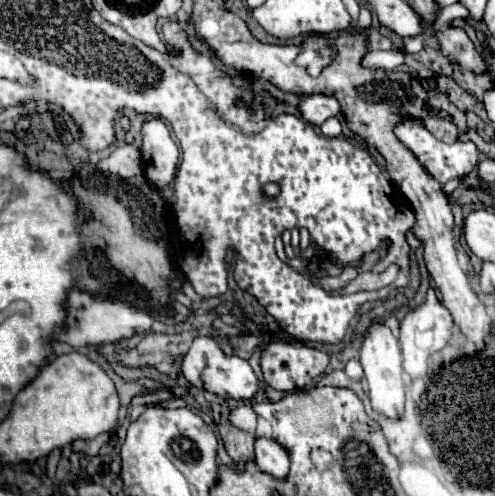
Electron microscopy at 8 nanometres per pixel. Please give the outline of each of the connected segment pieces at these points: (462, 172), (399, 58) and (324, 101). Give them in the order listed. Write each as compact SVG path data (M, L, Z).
M405 118L395 126L397 138L415 154L415 158L421 162L421 166L439 182L447 182L451 178L465 178L479 163L479 152L473 142L455 142L455 144L445 144L437 140L421 120L417 118Z
M371 50L363 56L361 60L361 66L365 68L381 68L381 70L393 70L397 66L403 64L403 54L399 50L389 50L389 52L383 52L383 50Z
M305 94L305 96L301 96L301 102L297 108L299 108L301 116L309 124L315 124L315 126L321 126L327 118L337 116L341 110L339 102L325 94Z

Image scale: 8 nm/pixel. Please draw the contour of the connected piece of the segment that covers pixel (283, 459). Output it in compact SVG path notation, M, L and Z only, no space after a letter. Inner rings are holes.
M257 438L255 464L261 472L265 472L277 480L287 478L287 474L289 474L289 456L283 446L275 444L273 438Z

